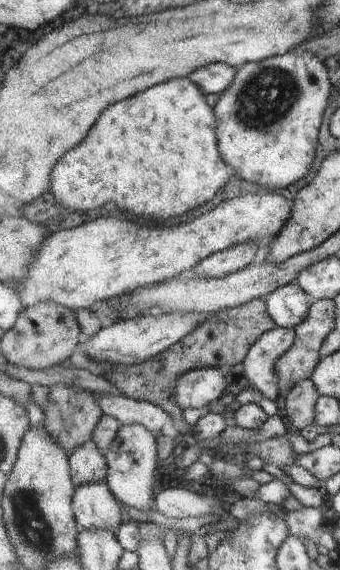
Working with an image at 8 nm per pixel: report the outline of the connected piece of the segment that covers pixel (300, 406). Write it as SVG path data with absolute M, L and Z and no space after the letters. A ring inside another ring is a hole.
M313 378L298 382L286 394L287 412L298 430L317 422L317 404L321 396L320 389Z

